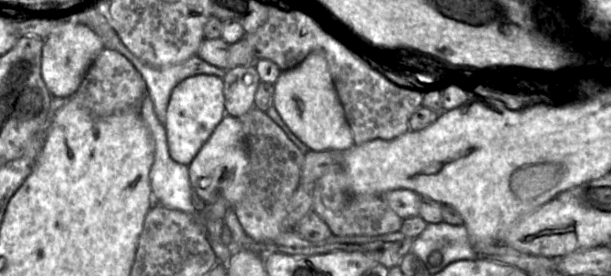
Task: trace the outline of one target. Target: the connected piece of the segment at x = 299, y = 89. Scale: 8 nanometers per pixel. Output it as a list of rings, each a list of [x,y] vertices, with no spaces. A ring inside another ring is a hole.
[[[312,51],[300,64],[281,72],[274,83],[273,105],[289,129],[310,150],[346,151],[355,145],[323,51]]]

